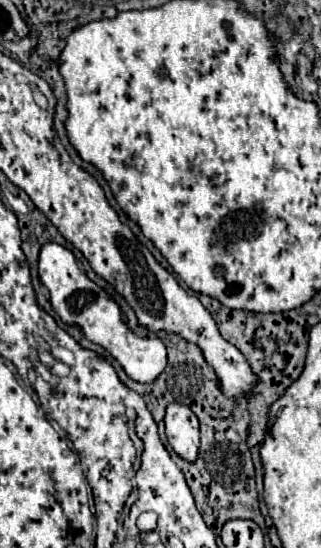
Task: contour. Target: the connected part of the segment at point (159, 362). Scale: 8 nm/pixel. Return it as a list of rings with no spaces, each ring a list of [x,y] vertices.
[[[56,242],[44,244],[40,250],[38,270],[40,270],[42,284],[50,290],[50,304],[52,304],[54,312],[62,318],[62,322],[80,326],[82,332],[86,334],[86,338],[92,340],[94,344],[104,346],[122,364],[124,372],[132,380],[154,382],[158,378],[158,374],[166,368],[166,346],[162,344],[162,340],[158,336],[152,336],[152,338],[136,336],[128,328],[120,306],[112,298],[108,298],[106,290],[96,286],[78,268],[78,262],[68,248],[64,248]]]

